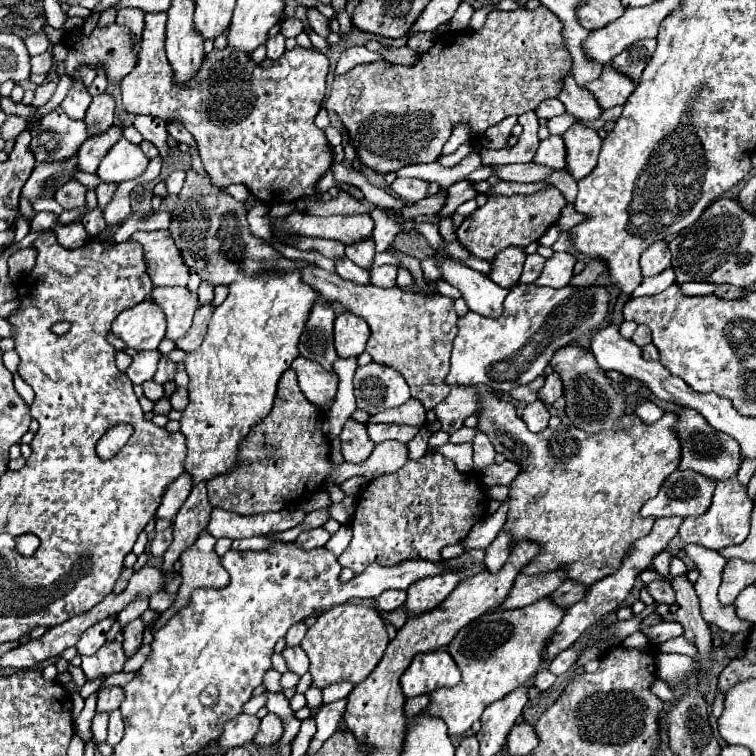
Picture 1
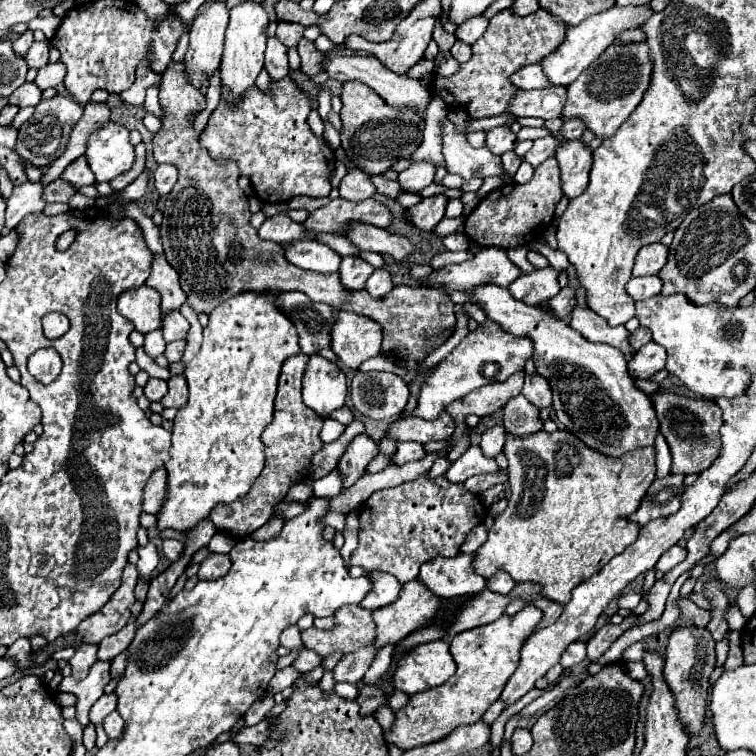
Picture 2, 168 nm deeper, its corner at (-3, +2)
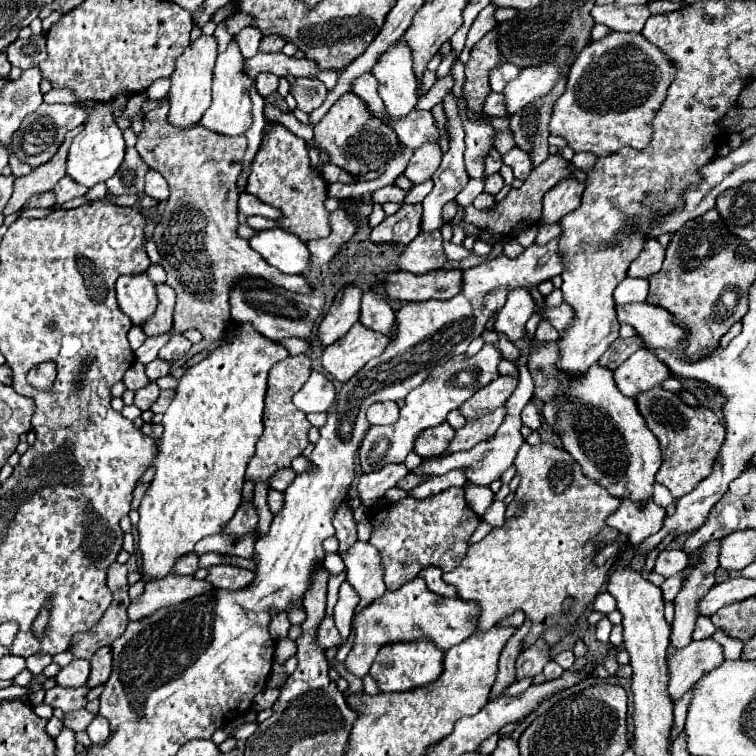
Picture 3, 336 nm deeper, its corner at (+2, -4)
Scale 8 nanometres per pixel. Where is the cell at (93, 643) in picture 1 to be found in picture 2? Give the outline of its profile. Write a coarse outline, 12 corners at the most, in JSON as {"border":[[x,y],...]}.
{"border":[[81,645],[69,659],[75,679],[87,677],[97,645]]}

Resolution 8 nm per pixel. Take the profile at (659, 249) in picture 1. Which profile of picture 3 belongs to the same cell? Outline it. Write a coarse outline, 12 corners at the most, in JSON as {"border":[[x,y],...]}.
{"border":[[648,239],[642,253],[630,263],[628,277],[648,279],[658,273],[664,249]]}

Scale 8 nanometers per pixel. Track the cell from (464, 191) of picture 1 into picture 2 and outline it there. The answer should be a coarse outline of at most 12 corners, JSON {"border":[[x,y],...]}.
{"border":[[445,195],[421,199],[405,211],[419,231],[431,231],[443,219]]}

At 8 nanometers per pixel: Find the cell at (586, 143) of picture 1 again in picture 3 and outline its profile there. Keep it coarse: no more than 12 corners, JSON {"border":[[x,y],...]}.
{"border":[[570,175],[544,195],[540,223],[558,223],[580,205],[584,183]]}

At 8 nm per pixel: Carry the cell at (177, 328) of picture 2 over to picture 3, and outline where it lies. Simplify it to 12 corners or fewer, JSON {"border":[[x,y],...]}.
{"border":[[170,331],[170,341],[160,349],[160,359],[178,361],[190,351],[182,333]]}

